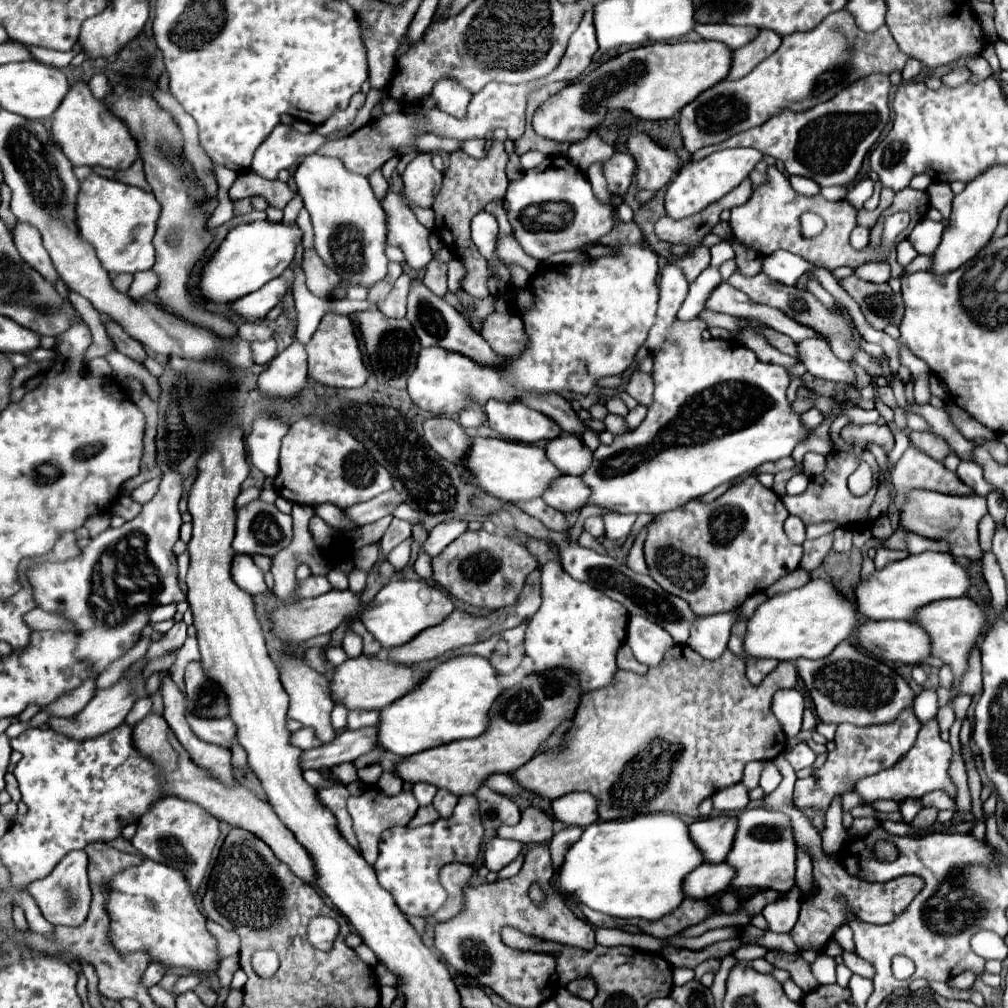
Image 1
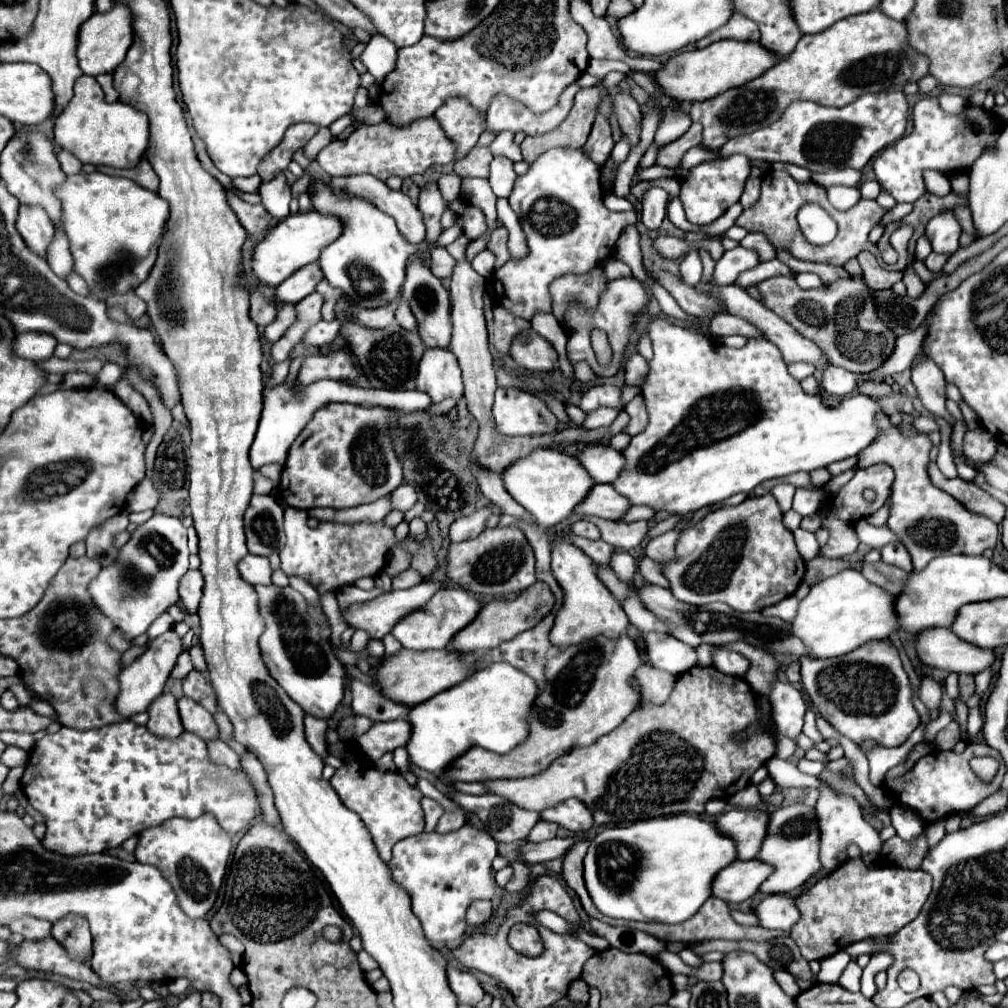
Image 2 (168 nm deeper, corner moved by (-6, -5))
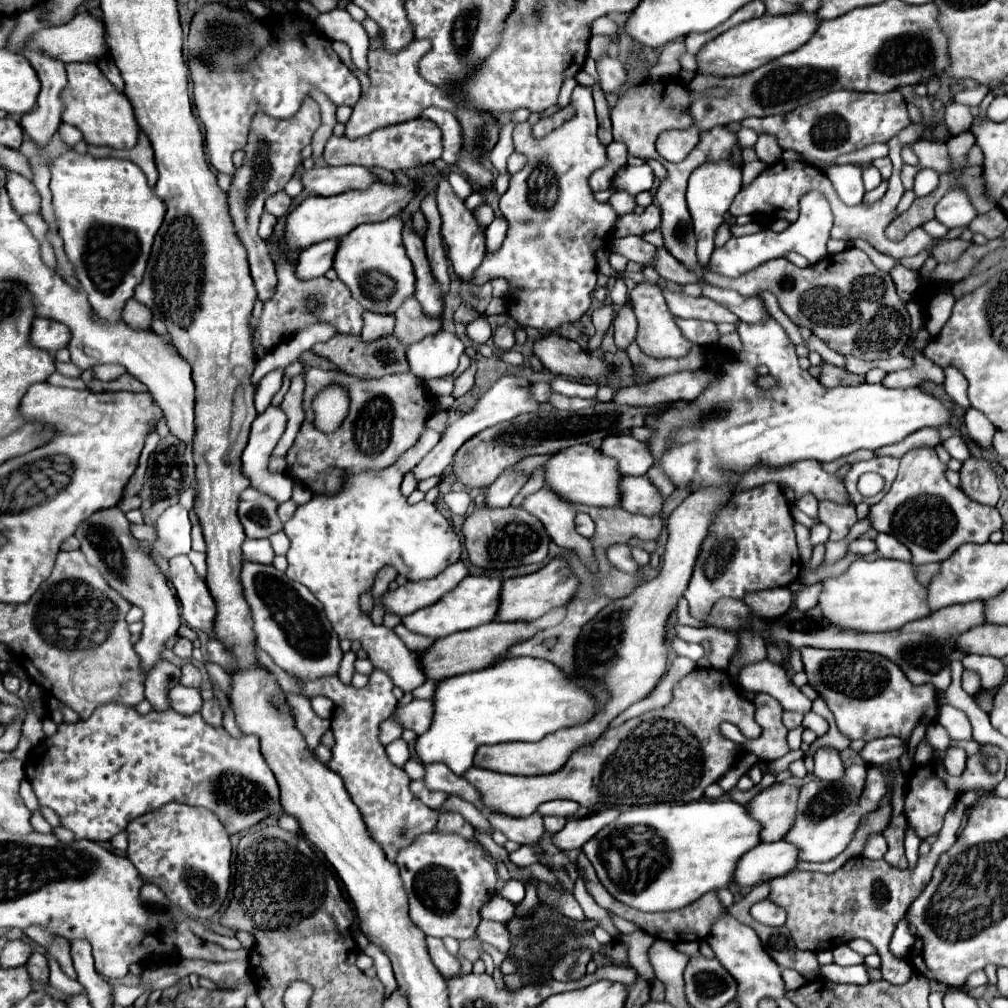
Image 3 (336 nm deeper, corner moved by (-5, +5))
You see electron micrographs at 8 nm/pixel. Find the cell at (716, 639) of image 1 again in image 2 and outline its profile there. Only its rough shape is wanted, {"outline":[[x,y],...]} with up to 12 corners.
{"outline":[[717,649],[715,669],[745,677],[751,661],[745,655]]}

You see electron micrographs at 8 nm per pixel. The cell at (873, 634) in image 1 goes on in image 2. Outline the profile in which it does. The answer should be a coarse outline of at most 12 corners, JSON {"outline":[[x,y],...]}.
{"outline":[[949,627],[925,629],[915,643],[927,667],[977,675],[993,649],[959,639]]}

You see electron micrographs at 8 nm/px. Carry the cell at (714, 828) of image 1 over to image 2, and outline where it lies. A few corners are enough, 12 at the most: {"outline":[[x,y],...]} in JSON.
{"outline":[[733,809],[717,829],[755,859],[767,837],[767,809]]}

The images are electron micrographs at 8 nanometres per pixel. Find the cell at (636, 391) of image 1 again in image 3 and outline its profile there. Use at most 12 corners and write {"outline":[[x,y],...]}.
{"outline":[[632,307],[614,319],[614,339],[620,351],[636,339],[638,327]]}

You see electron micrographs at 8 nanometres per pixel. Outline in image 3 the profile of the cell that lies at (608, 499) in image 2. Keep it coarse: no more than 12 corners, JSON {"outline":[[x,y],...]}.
{"outline":[[620,477],[620,507],[660,515],[664,499],[648,477]]}

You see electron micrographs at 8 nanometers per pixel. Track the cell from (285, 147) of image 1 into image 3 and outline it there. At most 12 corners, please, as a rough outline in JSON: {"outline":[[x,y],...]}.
{"outline":[[286,191],[266,201],[266,211],[274,217],[288,213],[292,197]]}

